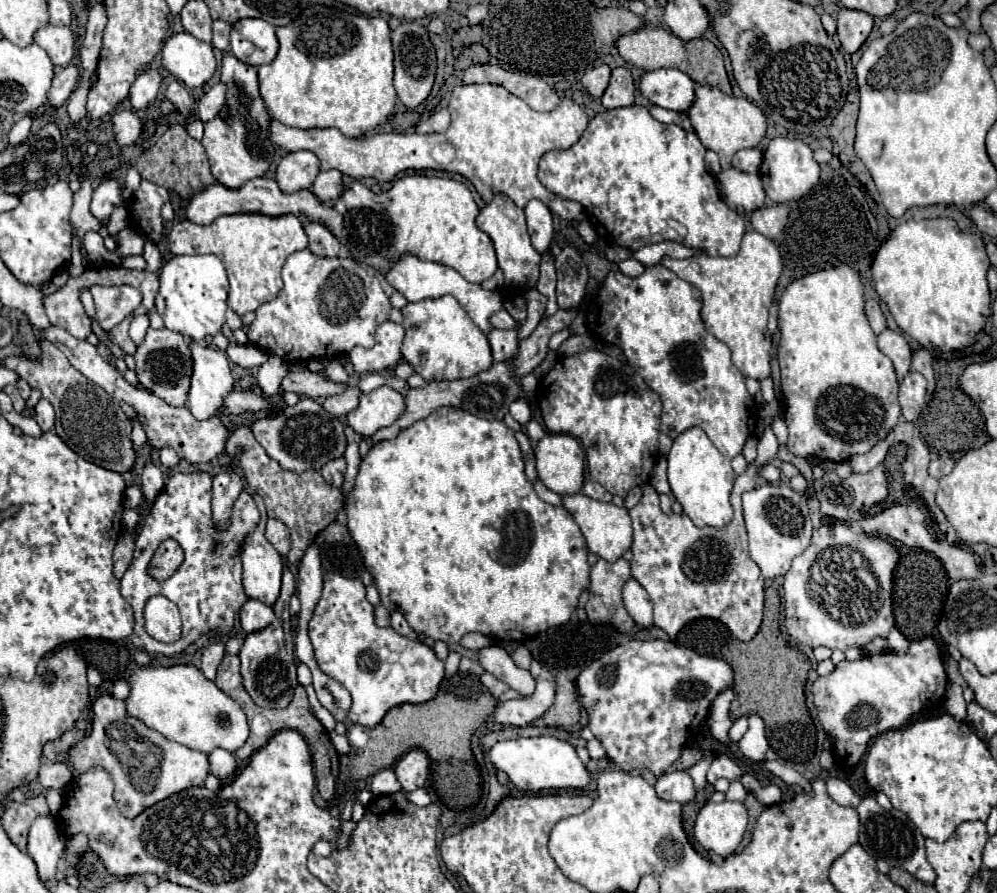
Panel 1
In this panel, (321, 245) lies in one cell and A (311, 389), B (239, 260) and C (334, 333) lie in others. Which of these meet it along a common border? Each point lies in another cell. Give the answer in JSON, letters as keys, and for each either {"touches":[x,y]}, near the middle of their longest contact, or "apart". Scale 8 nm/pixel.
{"A":"apart","B":{"touches":[306,234]},"C":{"touches":[313,253]}}

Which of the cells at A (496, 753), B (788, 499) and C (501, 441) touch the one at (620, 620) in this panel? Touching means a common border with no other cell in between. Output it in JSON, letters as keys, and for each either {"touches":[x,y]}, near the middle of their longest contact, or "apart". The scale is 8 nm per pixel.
{"A":"apart","B":"apart","C":{"touches":[589,574]}}

